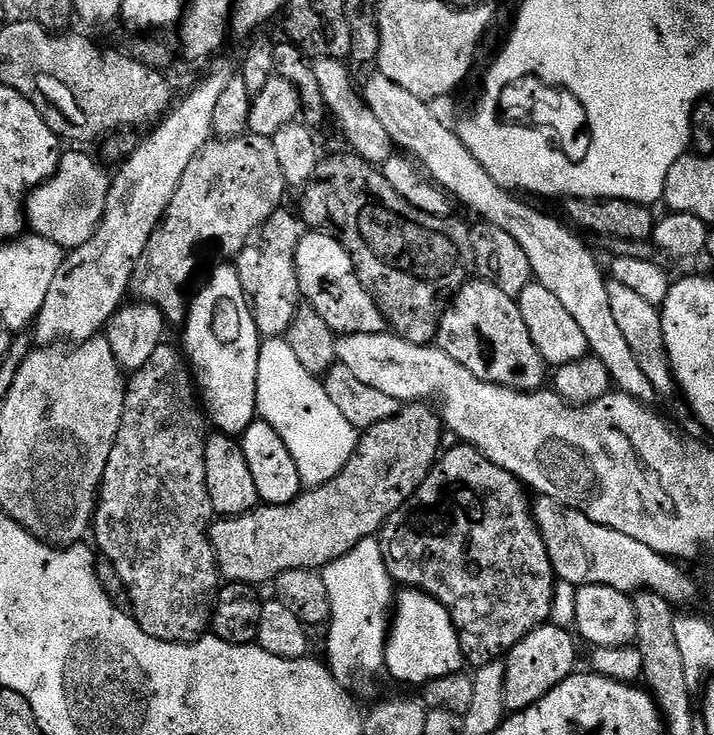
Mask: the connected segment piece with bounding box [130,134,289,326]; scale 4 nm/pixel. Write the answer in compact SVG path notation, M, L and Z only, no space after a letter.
M245 134L233 140L209 140L202 150L198 150L194 162L186 166L186 174L182 174L182 182L178 182L178 190L166 214L154 234L150 234L150 242L146 242L146 250L142 250L142 258L138 258L134 266L131 295L137 301L153 304L169 325L183 325L189 310L189 301L184 300L184 283L196 268L196 251L203 244L216 243L229 258L239 256L244 245L259 233L263 224L281 211L283 204L280 203L284 200L284 192L288 191L288 183L282 174L282 162L278 162L278 150L274 150L272 137Z

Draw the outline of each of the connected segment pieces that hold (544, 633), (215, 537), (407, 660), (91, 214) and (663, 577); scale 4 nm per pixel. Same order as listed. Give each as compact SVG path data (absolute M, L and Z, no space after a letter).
M544 624L536 628L518 646L514 646L506 657L506 709L509 713L524 712L536 705L542 697L550 694L573 675L576 664L576 644L567 627L553 624Z
M412 402L401 407L400 413L394 418L363 429L356 442L356 453L330 482L301 491L288 504L264 504L244 516L217 519L210 529L210 535L221 577L234 584L271 585L290 570L322 570L354 550L358 542L373 539L385 522L416 493L418 486L422 486L441 455L442 416L432 406L428 402Z
M404 590L395 597L394 615L388 630L388 645L384 647L384 668L396 680L404 684L423 685L426 678L449 676L454 670L452 655L455 657L460 650L458 634L452 616L433 596L427 596L419 590Z
M65 151L54 176L26 197L26 224L35 235L71 250L90 242L104 217L109 173L104 173L84 152Z
M549 496L535 497L534 515L550 554L552 570L563 583L610 586L629 594L647 590L668 600L673 606L688 604L695 598L696 584L680 569L683 567L675 559L650 550L650 546L643 542L618 534L618 530L594 522L578 510L565 508Z

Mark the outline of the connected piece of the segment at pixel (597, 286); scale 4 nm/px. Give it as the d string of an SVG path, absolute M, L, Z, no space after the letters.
M373 74L368 80L368 86L365 89L363 88L362 95L364 103L372 111L374 118L378 118L378 122L382 122L386 134L390 134L392 143L397 149L405 148L405 150L400 150L407 153L413 161L418 162L419 167L435 183L439 184L449 197L455 198L457 201L460 199L470 211L477 212L480 215L477 217L481 221L506 230L506 234L510 234L510 238L514 238L514 242L518 242L518 246L522 246L522 250L526 250L526 258L530 258L535 283L546 286L546 290L550 290L550 294L556 295L558 302L562 302L562 306L566 306L568 313L574 317L574 322L578 322L582 334L586 334L586 342L591 355L606 366L613 385L619 391L625 392L627 396L639 400L641 404L651 405L657 399L654 386L650 386L646 374L642 374L642 370L638 370L638 358L634 358L634 350L630 350L626 338L622 338L622 330L618 330L618 322L614 322L614 314L610 314L608 280L606 276L600 273L600 268L596 265L591 250L575 236L577 233L567 223L564 223L565 225L559 224L554 217L547 216L546 213L539 212L538 209L531 208L530 205L523 204L520 200L515 200L512 197L515 195L509 189L505 188L503 184L494 182L494 178L490 178L490 174L486 174L486 170L478 162L478 158L474 158L474 154L470 154L470 150L466 150L466 146L460 141L455 131L451 127L447 128L428 109L431 107L425 101L420 100L414 94L410 94L410 90L402 90L402 86L398 86L398 82L394 82L389 76Z

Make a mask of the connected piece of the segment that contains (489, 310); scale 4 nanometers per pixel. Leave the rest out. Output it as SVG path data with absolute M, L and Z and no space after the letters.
M472 278L462 285L440 319L435 343L480 380L515 392L538 392L545 387L546 365L522 322L519 303L489 280Z

